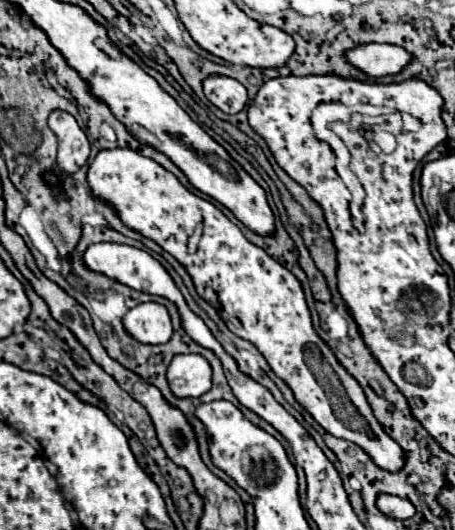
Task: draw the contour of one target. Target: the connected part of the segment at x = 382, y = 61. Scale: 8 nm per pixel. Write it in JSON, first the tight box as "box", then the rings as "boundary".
{"box":[346,44,410,78],"boundary":[[[362,44],[346,52],[346,56],[356,68],[374,78],[398,74],[410,62],[410,54],[404,48],[392,44]]]}

